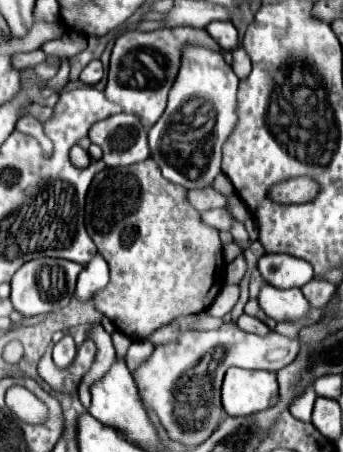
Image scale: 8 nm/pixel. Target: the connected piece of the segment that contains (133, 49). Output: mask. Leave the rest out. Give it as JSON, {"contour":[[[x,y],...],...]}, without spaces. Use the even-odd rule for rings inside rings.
{"contour":[[[163,28],[153,32],[125,32],[115,40],[113,52],[111,52],[111,68],[109,68],[109,80],[105,88],[105,96],[123,106],[123,112],[135,114],[141,118],[141,124],[149,130],[159,116],[163,114],[167,106],[167,94],[177,78],[177,72],[181,68],[181,54],[183,46],[187,44],[199,44],[213,52],[221,52],[219,44],[209,36],[205,28]]]}

